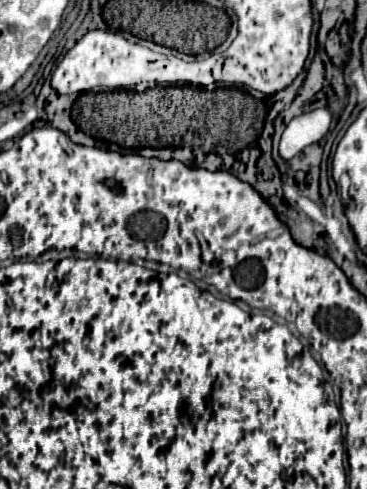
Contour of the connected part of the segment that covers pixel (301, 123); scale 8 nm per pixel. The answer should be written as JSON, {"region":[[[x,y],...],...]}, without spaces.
{"region":[[[303,113],[287,125],[279,143],[279,155],[283,161],[291,161],[307,145],[325,137],[331,125],[331,113]]]}

